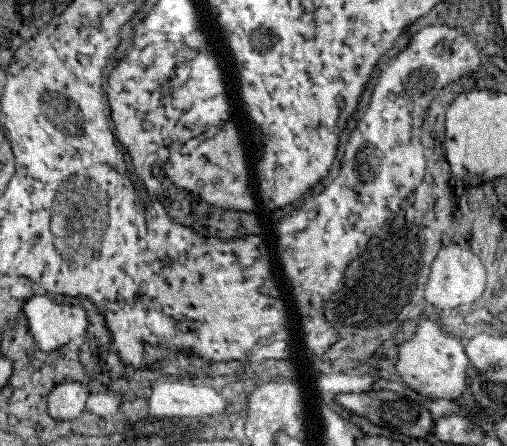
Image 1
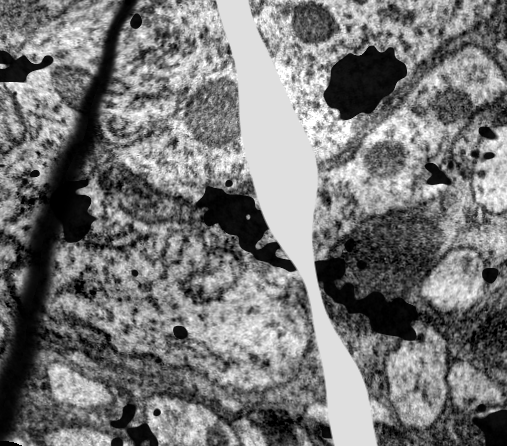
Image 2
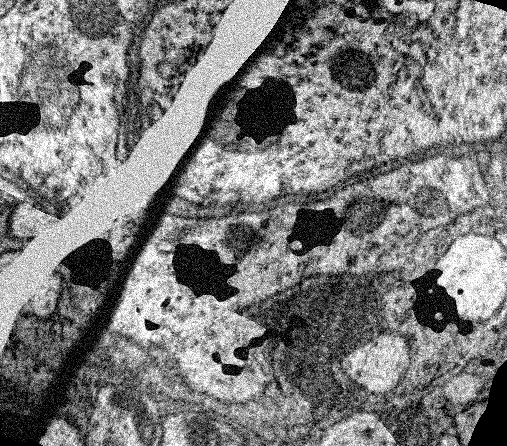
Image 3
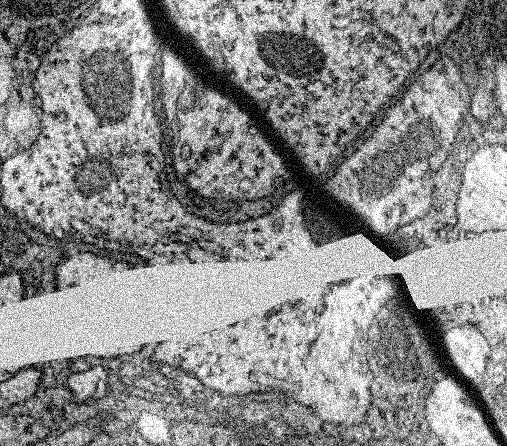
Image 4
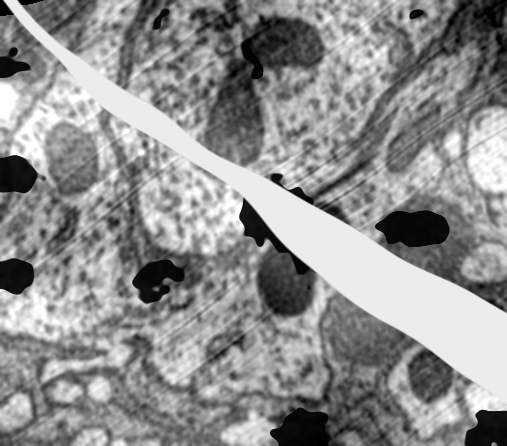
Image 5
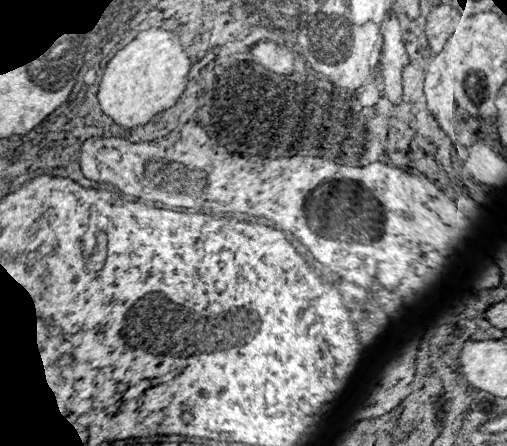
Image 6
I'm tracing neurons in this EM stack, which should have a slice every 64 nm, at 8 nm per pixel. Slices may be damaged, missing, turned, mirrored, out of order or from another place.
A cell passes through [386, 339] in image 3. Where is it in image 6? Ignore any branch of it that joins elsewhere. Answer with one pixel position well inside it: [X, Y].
[275, 56]

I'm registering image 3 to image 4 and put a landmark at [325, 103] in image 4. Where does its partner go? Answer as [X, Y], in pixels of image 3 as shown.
[355, 124]

